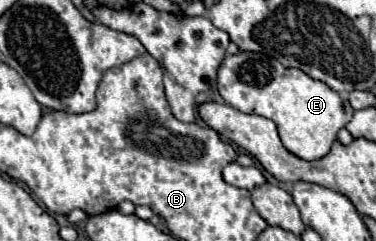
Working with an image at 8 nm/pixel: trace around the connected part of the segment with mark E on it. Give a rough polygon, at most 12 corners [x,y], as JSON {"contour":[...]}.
{"contour":[[265,53],[227,55],[227,105],[271,119],[305,161],[325,157],[351,103]]}

